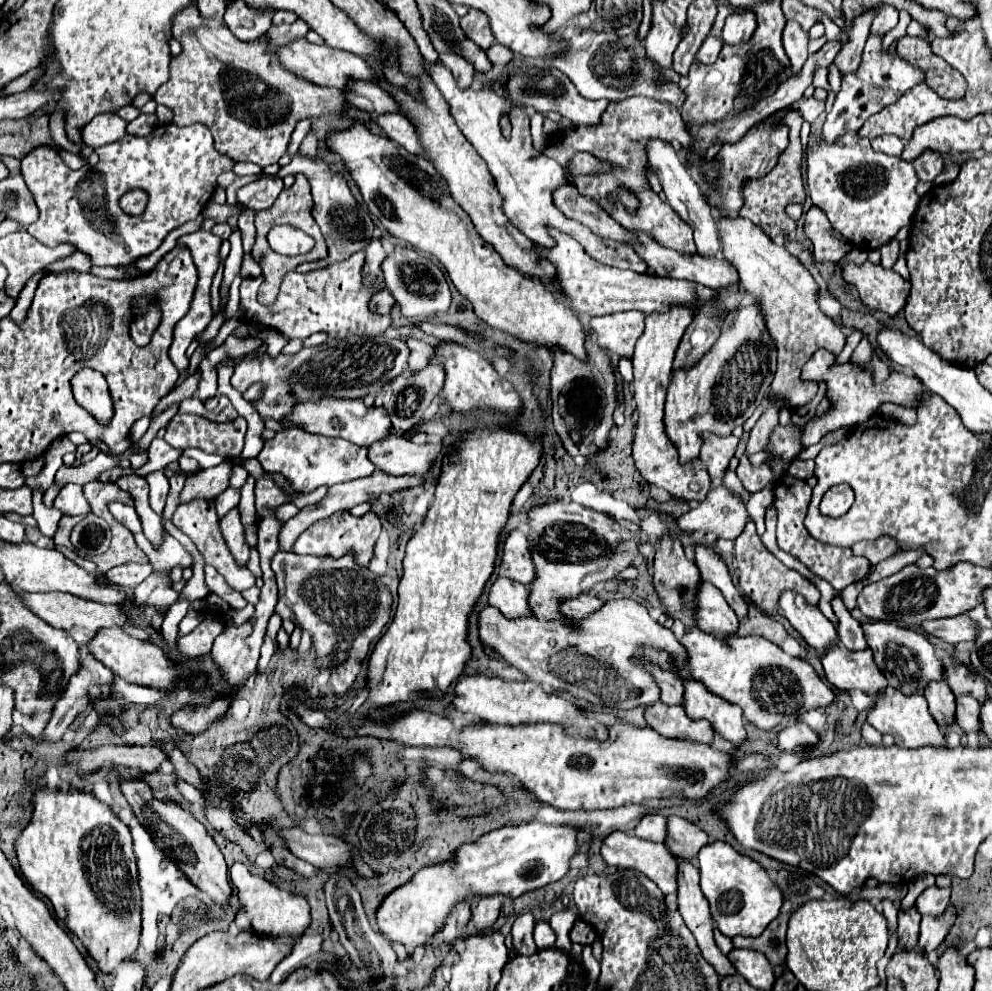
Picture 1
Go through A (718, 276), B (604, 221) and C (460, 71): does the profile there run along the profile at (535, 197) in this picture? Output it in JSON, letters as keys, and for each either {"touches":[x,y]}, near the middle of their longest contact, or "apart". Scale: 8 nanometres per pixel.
{"A":{"touches":[641,258]},"B":{"touches":[581,222]},"C":{"touches":[453,74]}}

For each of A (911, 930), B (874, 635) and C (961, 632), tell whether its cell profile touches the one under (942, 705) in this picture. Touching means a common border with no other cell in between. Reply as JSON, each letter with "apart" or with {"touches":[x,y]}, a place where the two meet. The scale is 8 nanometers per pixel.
{"A":"apart","B":{"touches":[932,681]},"C":"apart"}

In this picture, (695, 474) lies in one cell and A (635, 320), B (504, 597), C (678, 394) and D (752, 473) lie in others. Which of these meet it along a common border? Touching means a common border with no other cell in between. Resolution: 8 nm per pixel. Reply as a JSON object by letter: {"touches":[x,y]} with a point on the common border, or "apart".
{"A":{"touches":[638,337]},"B":"apart","C":{"touches":[673,442]},"D":"apart"}

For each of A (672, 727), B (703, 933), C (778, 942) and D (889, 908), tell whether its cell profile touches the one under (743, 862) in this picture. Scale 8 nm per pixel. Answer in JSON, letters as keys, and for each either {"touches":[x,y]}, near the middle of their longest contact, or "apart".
{"A":"apart","B":{"touches":[705,896]},"C":{"touches":[760,933]},"D":"apart"}

